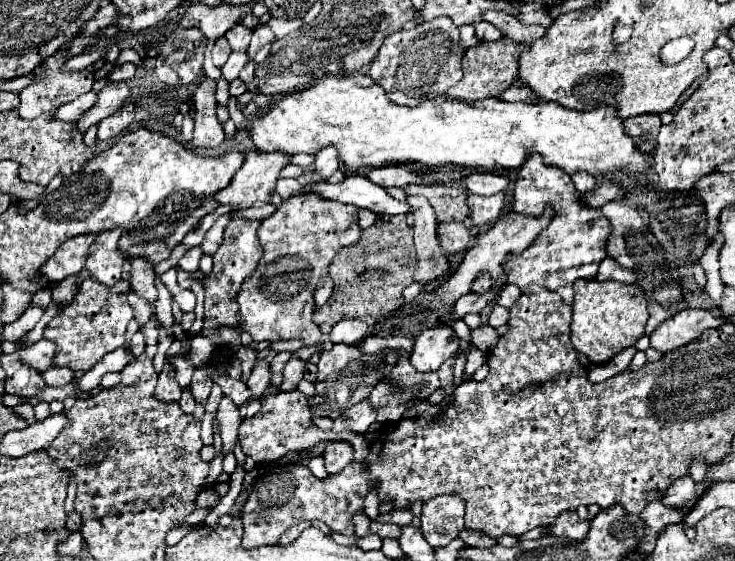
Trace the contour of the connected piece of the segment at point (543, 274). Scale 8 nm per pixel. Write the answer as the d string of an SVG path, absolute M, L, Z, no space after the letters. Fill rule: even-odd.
M530 154L524 166L518 172L514 186L514 212L520 214L542 214L546 204L552 204L556 216L550 226L534 240L530 248L526 248L518 256L510 256L504 262L504 274L508 276L508 284L526 290L530 284L546 286L552 292L558 292L566 304L572 304L574 298L574 280L578 278L594 278L598 272L598 264L606 258L604 242L610 234L610 222L602 218L598 208L582 206L580 192L574 188L570 176L554 166L546 166L540 154Z

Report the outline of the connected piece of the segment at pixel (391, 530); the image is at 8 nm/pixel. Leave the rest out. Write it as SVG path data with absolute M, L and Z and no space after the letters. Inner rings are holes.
M374 520L370 526L370 532L373 534L378 534L381 539L398 539L398 536L400 536L400 526L396 526L396 524L378 523Z

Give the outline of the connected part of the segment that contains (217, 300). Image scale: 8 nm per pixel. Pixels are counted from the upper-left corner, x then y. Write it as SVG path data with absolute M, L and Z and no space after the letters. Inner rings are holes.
M242 218L230 220L230 224L224 230L224 242L218 248L218 252L214 254L214 268L212 268L210 276L202 282L204 292L206 292L202 334L212 338L212 344L222 352L224 358L230 358L232 352L222 346L222 340L216 336L216 330L218 330L218 326L236 328L242 324L242 318L238 316L236 296L242 290L242 282L258 268L258 260L262 256L262 246L260 246L258 236L256 236L258 226L260 226L260 222L256 222L256 220L242 220Z

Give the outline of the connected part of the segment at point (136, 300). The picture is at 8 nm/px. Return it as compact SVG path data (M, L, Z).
M130 290L130 294L128 294L128 302L130 302L130 306L134 308L134 320L138 322L138 326L148 324L148 322L150 322L150 318L154 318L154 316L156 316L154 306L152 306L150 302L146 302L144 298L136 296L136 294L134 294L134 290Z

